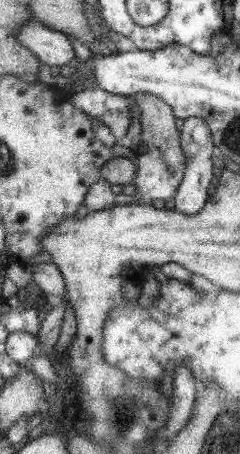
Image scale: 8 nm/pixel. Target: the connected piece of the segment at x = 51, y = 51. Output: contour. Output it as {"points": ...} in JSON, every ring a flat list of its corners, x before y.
{"points":[[37,20,23,25,17,37,21,46,28,48,41,63,50,66,51,70,74,59,69,37,37,23]]}

